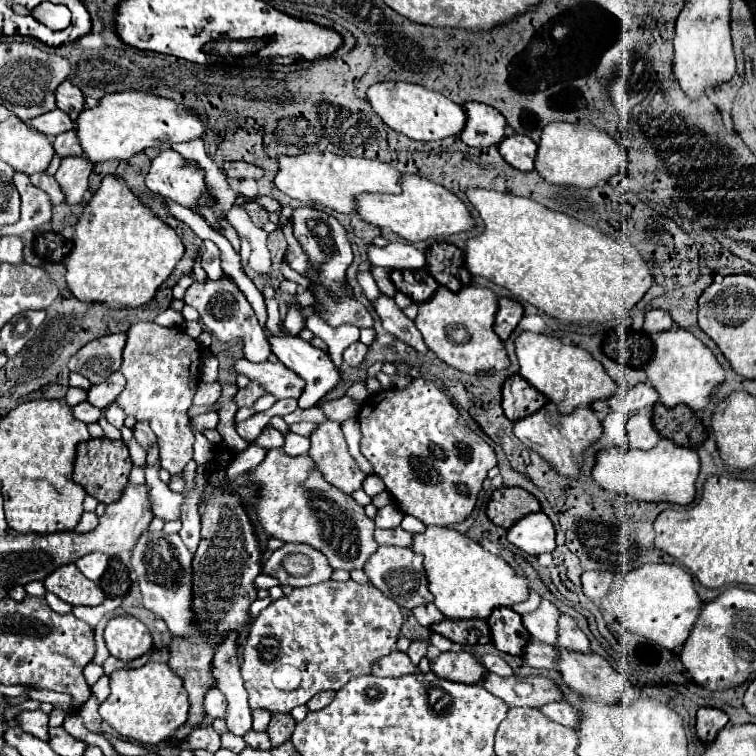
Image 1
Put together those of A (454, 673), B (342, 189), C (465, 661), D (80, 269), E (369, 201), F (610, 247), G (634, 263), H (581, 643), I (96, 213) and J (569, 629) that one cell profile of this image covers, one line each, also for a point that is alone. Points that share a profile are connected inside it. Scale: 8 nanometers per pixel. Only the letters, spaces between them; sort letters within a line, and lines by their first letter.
A C
B
D I
E
F G
H J

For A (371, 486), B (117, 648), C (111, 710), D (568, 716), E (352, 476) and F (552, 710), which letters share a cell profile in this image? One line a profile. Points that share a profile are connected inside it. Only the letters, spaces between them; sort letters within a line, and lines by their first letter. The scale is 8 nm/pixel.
A
B
C
D F
E

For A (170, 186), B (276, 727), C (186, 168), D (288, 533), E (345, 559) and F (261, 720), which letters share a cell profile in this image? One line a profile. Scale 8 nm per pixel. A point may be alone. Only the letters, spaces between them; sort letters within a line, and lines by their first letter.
A C
B
D E
F

